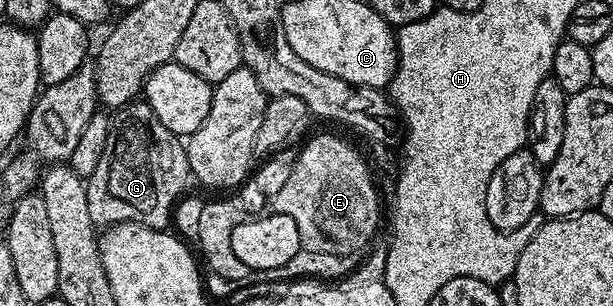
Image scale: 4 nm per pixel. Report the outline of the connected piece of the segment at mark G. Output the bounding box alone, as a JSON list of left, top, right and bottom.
[86,102,188,229]

